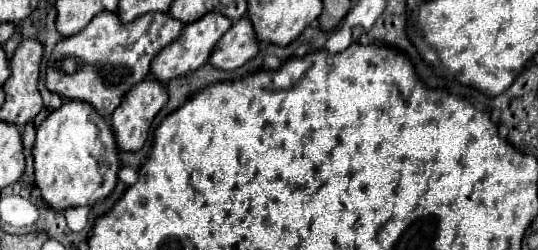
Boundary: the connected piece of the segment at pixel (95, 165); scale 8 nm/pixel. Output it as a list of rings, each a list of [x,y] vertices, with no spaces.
[[[64,102],[58,110],[50,112],[50,116],[40,124],[34,140],[34,180],[40,188],[42,200],[56,210],[78,208],[78,206],[94,206],[98,200],[104,200],[116,186],[116,172],[120,168],[118,148],[112,134],[112,128],[106,124],[92,106],[84,106],[84,102]]]

